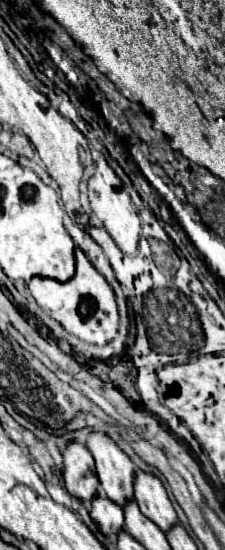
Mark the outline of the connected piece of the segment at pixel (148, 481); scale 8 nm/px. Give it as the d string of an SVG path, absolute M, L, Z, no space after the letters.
M135 469L135 501L145 517L149 517L163 531L169 531L177 523L177 513L165 493L163 483L153 473Z

